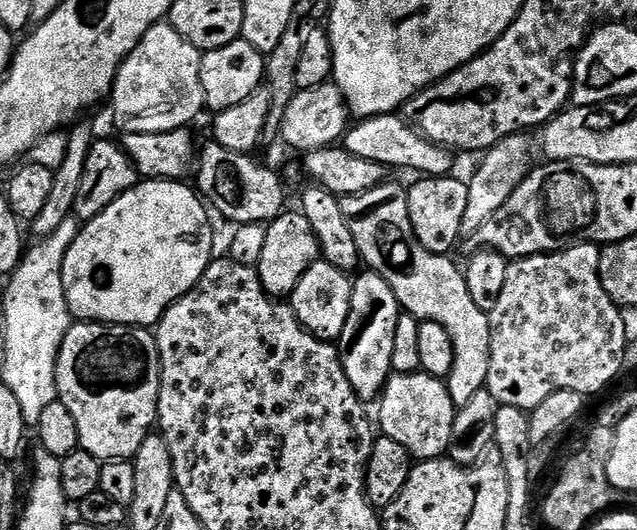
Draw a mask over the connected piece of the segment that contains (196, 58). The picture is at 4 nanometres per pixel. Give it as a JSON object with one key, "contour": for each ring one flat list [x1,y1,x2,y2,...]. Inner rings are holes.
{"contour":[[168,21,155,24,135,45,135,49,121,62,117,70,117,76,113,82,111,100,113,99,113,123,121,130,121,133,159,133,160,131,180,131,190,126,189,122,200,111,206,110,203,97,203,81,201,80,202,52,191,45]]}

